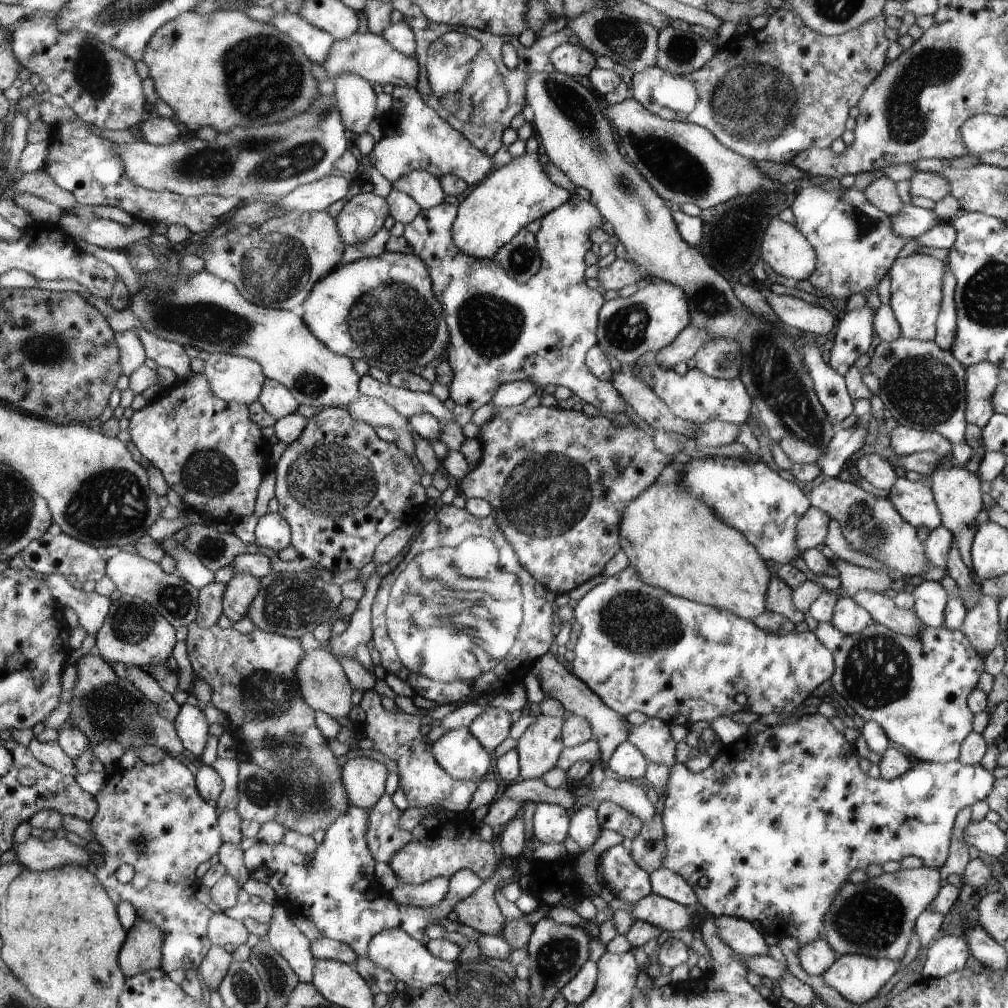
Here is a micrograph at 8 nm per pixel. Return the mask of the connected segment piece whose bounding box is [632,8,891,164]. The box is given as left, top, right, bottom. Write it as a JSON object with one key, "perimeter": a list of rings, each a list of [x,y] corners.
{"perimeter":[[[776,9],[774,14],[769,16],[765,27],[756,31],[750,30],[749,34],[743,35],[740,39],[735,39],[730,44],[720,47],[704,66],[701,66],[693,73],[675,75],[670,71],[662,70],[658,66],[650,67],[641,73],[634,73],[632,96],[655,115],[661,116],[663,119],[694,123],[695,125],[705,127],[706,130],[711,131],[730,150],[737,151],[738,154],[744,155],[746,158],[754,159],[757,163],[762,161],[772,161],[776,164],[791,163],[797,155],[800,155],[806,149],[825,149],[830,147],[830,144],[844,132],[848,110],[852,106],[859,104],[865,94],[865,90],[869,88],[874,78],[887,65],[886,50],[888,50],[888,44],[891,42],[888,42],[886,36],[884,36],[884,30],[886,30],[885,18],[884,14],[880,17],[874,17],[872,21],[865,22],[858,29],[843,35],[823,35],[807,27],[795,10]]]}

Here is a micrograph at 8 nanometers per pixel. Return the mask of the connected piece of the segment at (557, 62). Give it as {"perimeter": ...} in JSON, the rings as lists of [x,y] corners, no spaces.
{"perimeter":[[[572,43],[561,44],[550,55],[554,70],[580,80],[585,80],[596,68],[596,58],[597,56],[586,47]]]}

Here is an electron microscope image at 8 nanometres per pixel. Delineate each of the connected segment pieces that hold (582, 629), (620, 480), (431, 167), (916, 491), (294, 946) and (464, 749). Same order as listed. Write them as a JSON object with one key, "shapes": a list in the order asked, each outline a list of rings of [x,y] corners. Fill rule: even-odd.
{"shapes":[[[[630,565],[614,576],[608,577],[604,583],[592,588],[578,601],[578,605],[573,609],[574,621],[578,623],[579,632],[573,648],[576,656],[574,662],[572,662],[572,674],[579,678],[596,696],[599,696],[608,708],[615,710],[623,717],[637,710],[650,718],[663,720],[669,726],[680,724],[680,726],[690,727],[691,724],[699,720],[709,721],[721,716],[731,717],[735,712],[740,712],[741,710],[754,712],[758,716],[770,712],[790,714],[790,712],[794,712],[794,708],[797,708],[812,694],[814,689],[820,686],[822,682],[830,680],[836,672],[836,658],[834,658],[833,651],[823,644],[812,631],[797,633],[794,630],[790,634],[785,635],[772,634],[769,631],[758,628],[754,622],[741,619],[735,614],[708,605],[701,605],[700,603],[671,595],[669,592],[652,585],[647,585],[641,581],[641,578],[638,578],[636,571]],[[738,694],[746,696],[744,704],[738,704],[734,700]]],[[[516,405],[513,407],[496,407],[493,412],[495,415],[483,425],[479,426],[479,432],[476,437],[481,444],[481,457],[475,464],[475,468],[469,470],[460,481],[460,495],[463,498],[475,498],[486,500],[494,509],[497,525],[501,528],[505,539],[513,546],[519,565],[524,567],[534,578],[541,582],[546,590],[556,594],[569,593],[580,584],[598,576],[604,570],[604,566],[612,560],[612,557],[621,548],[620,526],[623,520],[625,510],[632,501],[636,501],[646,489],[656,480],[656,477],[662,472],[662,469],[671,464],[672,456],[664,455],[657,450],[654,440],[650,440],[644,431],[635,424],[625,428],[617,428],[616,422],[612,422],[609,417],[587,416],[583,411],[573,409],[562,409],[557,407],[545,407],[543,405],[526,408],[526,406]]],[[[395,87],[391,96],[393,105],[388,117],[394,127],[383,130],[383,137],[374,142],[365,153],[371,164],[392,185],[412,171],[426,171],[437,179],[451,174],[465,179],[471,185],[478,184],[488,174],[492,157],[478,150],[462,133],[456,131],[434,109],[426,105],[418,89]]],[[[898,477],[887,498],[896,507],[898,514],[914,527],[934,530],[941,525],[941,511],[938,510],[929,482],[925,484]]],[[[281,905],[274,906],[267,936],[267,941],[288,961],[299,982],[310,983],[316,959],[311,951],[311,942],[288,918]]],[[[468,727],[445,732],[432,742],[433,757],[455,779],[477,780],[491,776],[492,758]]]]}

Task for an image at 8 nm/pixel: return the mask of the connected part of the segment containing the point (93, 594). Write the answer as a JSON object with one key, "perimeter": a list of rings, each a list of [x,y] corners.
{"perimeter":[[[46,575],[47,585],[63,605],[68,605],[79,618],[79,624],[88,635],[96,634],[103,625],[112,601],[96,590],[82,591],[77,585],[69,585],[60,575]]]}

